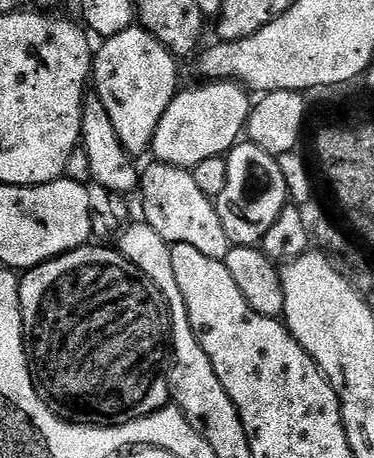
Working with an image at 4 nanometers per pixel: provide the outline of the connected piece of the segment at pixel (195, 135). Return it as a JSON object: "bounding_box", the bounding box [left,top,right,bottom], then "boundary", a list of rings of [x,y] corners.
{"bounding_box":[151,82,250,169],"boundary":[[[204,82],[201,88],[177,91],[152,139],[151,155],[159,163],[192,169],[206,158],[224,156],[245,135],[250,111],[249,93],[235,82]]]}

